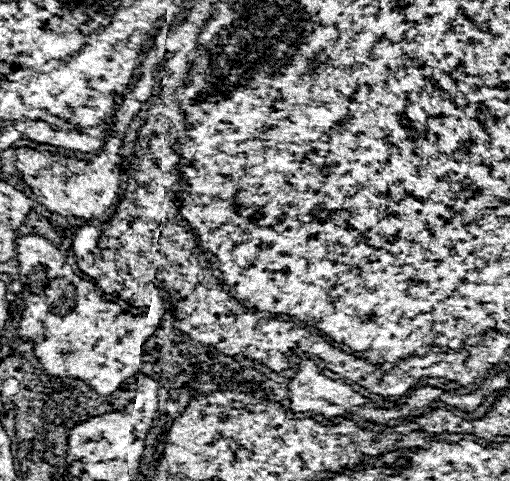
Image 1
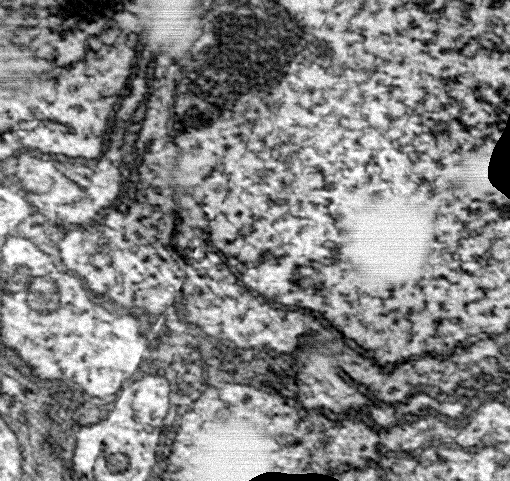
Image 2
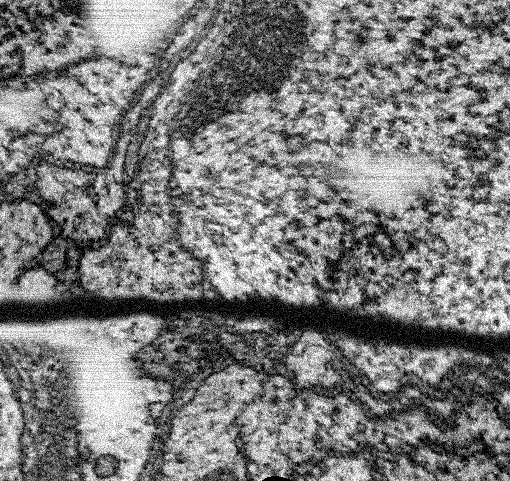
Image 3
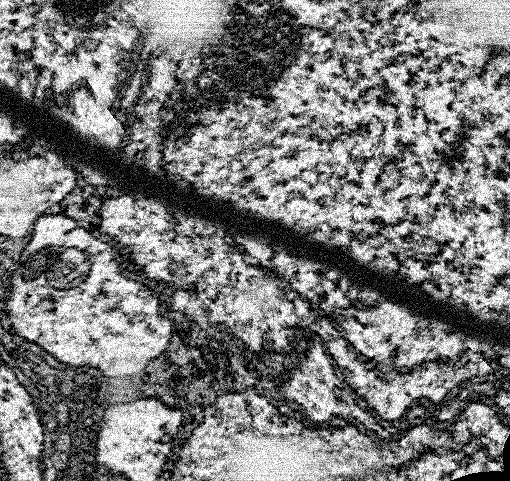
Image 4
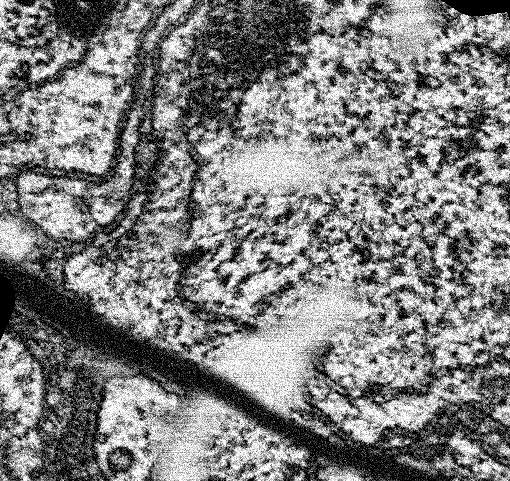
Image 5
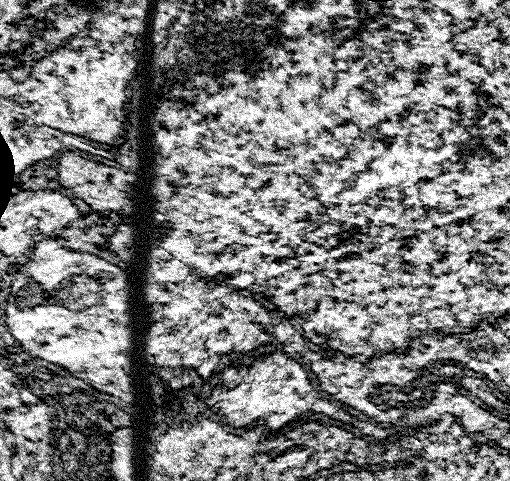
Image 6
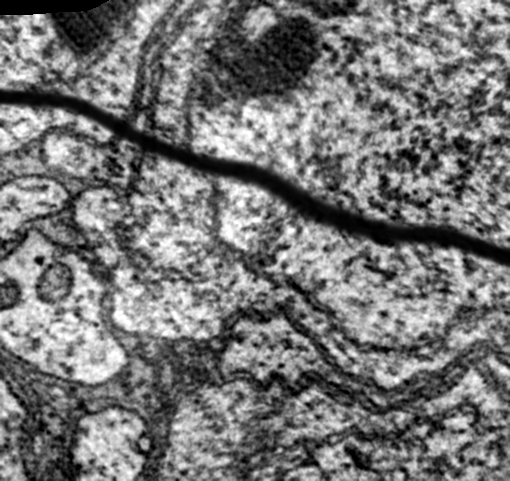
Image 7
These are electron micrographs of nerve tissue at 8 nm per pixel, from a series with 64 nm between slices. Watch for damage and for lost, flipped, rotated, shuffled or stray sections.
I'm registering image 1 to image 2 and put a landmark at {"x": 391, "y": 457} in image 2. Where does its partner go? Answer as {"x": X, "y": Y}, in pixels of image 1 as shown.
{"x": 395, "y": 449}

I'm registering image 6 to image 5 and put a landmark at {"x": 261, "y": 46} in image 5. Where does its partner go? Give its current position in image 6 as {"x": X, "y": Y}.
{"x": 233, "y": 41}

